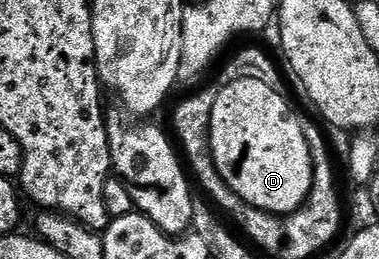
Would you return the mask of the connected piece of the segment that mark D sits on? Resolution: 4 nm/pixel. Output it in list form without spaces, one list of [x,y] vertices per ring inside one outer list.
[[[239,78],[233,82],[225,82],[220,86],[218,96],[214,100],[214,112],[210,116],[210,124],[208,125],[208,139],[212,145],[212,159],[218,168],[218,172],[222,176],[222,180],[226,180],[229,188],[243,200],[248,207],[253,210],[264,210],[268,214],[277,216],[287,216],[297,210],[302,203],[308,199],[308,194],[312,191],[312,181],[317,174],[315,168],[312,167],[312,157],[310,156],[310,144],[304,143],[304,133],[302,132],[302,124],[298,120],[297,114],[288,110],[288,106],[284,102],[280,102],[280,98],[276,94],[272,94],[272,90],[268,86],[264,86],[265,79],[259,78]]]

